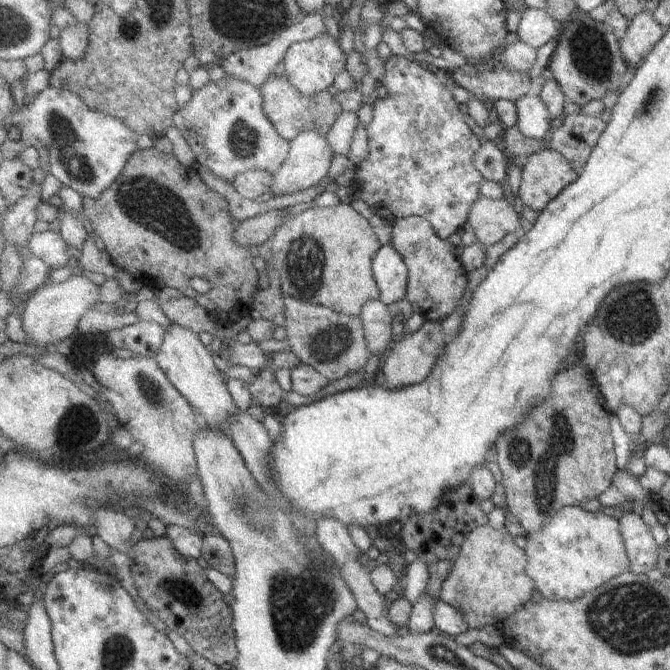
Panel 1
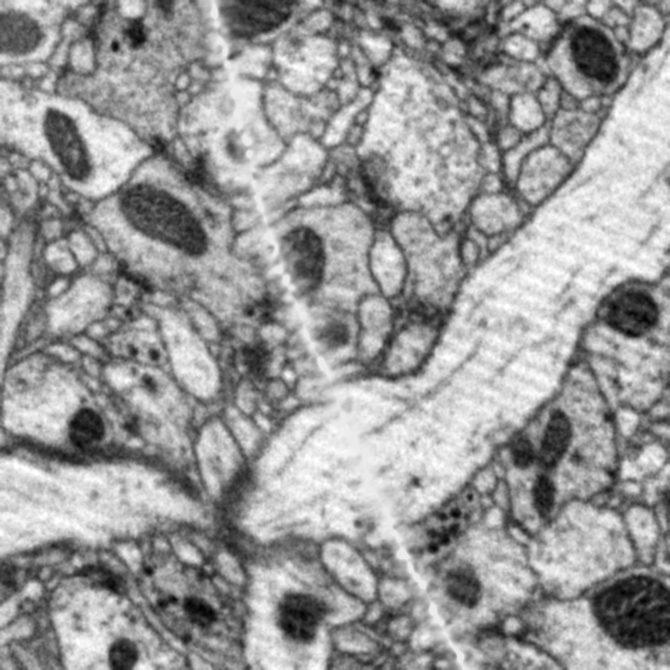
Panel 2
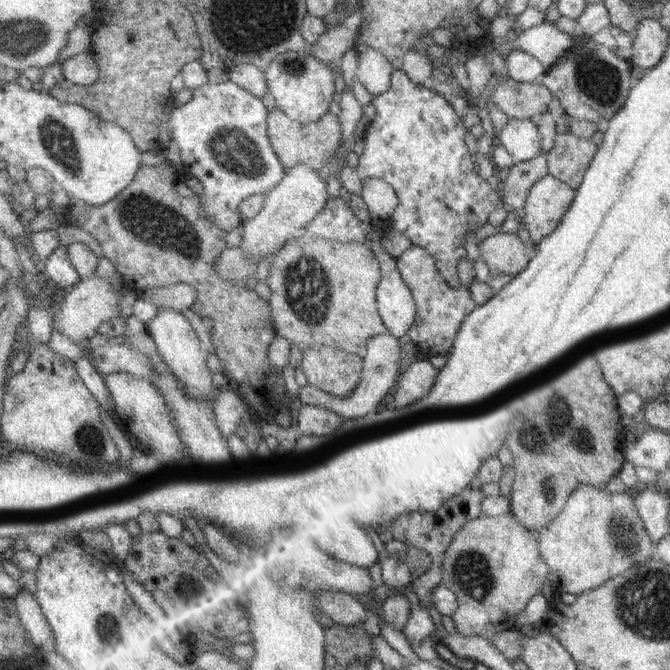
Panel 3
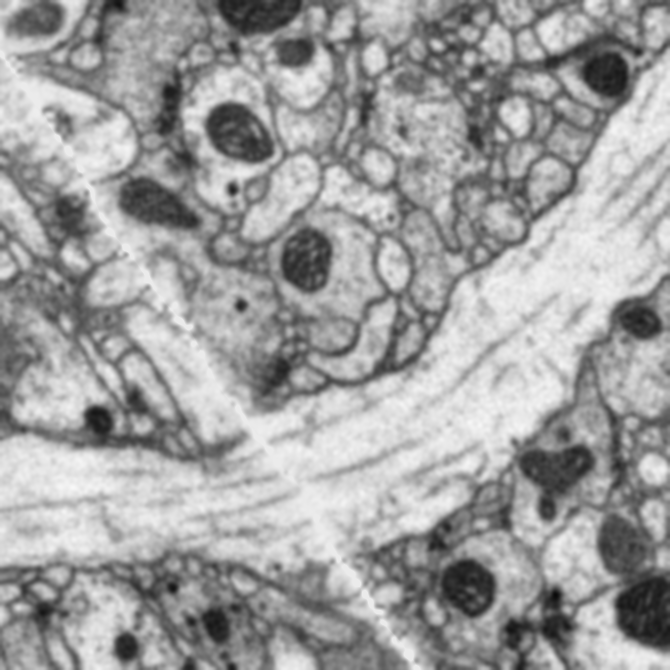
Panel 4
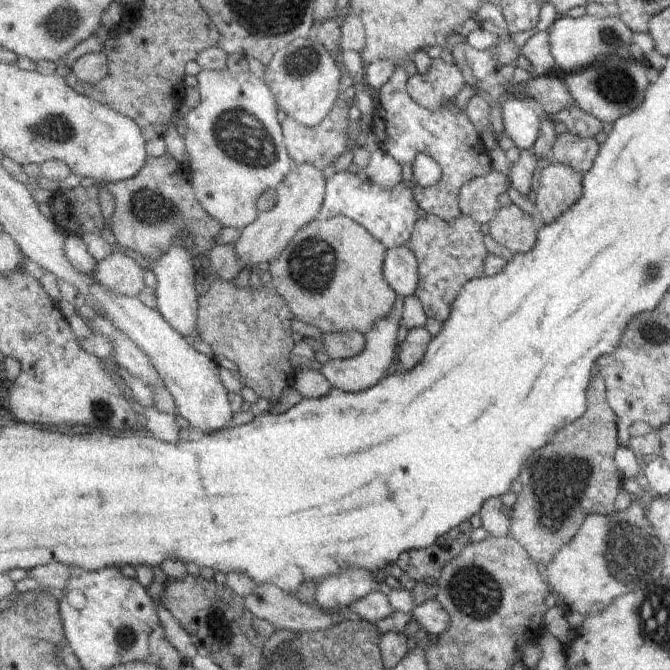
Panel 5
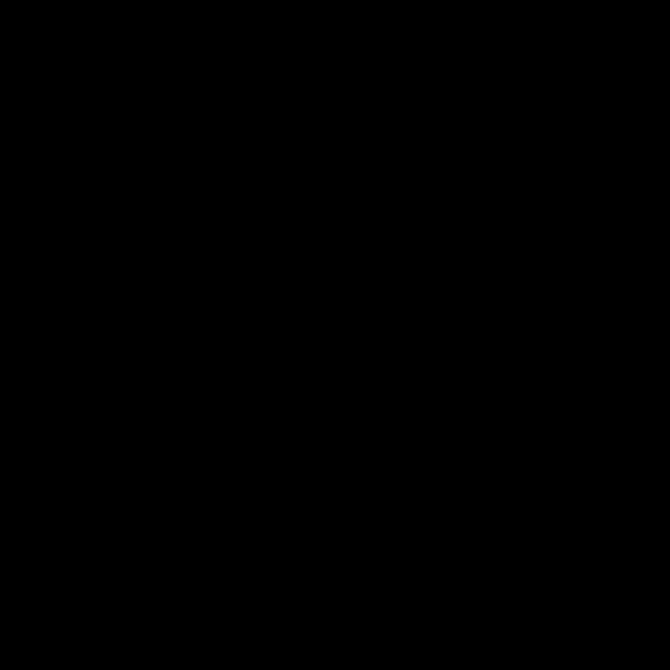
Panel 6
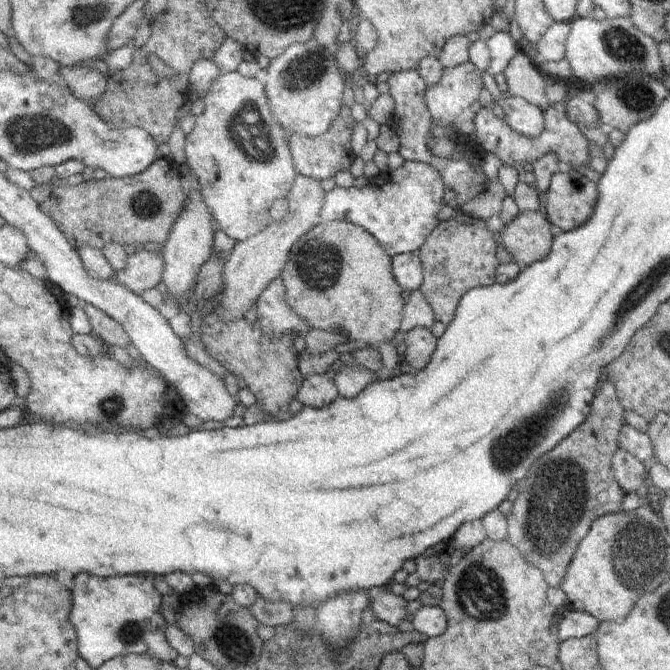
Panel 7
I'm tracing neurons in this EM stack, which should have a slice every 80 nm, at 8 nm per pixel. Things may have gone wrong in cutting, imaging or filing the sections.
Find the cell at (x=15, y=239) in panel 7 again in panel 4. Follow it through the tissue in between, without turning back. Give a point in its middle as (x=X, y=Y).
(x=3, y=267)

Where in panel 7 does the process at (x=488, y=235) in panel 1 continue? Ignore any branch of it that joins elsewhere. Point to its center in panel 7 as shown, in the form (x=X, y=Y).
(x=529, y=239)

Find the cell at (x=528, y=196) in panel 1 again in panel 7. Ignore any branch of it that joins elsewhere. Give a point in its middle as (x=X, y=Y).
(x=572, y=198)

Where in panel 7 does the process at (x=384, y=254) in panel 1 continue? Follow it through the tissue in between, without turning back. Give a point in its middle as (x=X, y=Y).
(x=409, y=273)

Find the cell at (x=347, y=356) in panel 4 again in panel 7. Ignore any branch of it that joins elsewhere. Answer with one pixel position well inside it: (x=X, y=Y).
(x=352, y=381)

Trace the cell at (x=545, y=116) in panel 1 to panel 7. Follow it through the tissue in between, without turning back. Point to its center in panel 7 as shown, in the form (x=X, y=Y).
(x=525, y=118)

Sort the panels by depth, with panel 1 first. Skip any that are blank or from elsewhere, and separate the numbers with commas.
1, 2, 3, 4, 5, 7

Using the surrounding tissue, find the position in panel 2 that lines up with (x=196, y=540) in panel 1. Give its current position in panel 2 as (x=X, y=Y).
(x=198, y=547)

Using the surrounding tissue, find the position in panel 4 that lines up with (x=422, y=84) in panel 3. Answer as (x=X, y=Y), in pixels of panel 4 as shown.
(x=421, y=61)

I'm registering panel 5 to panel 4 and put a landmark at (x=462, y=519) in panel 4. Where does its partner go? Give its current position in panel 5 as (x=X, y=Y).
(x=466, y=525)

